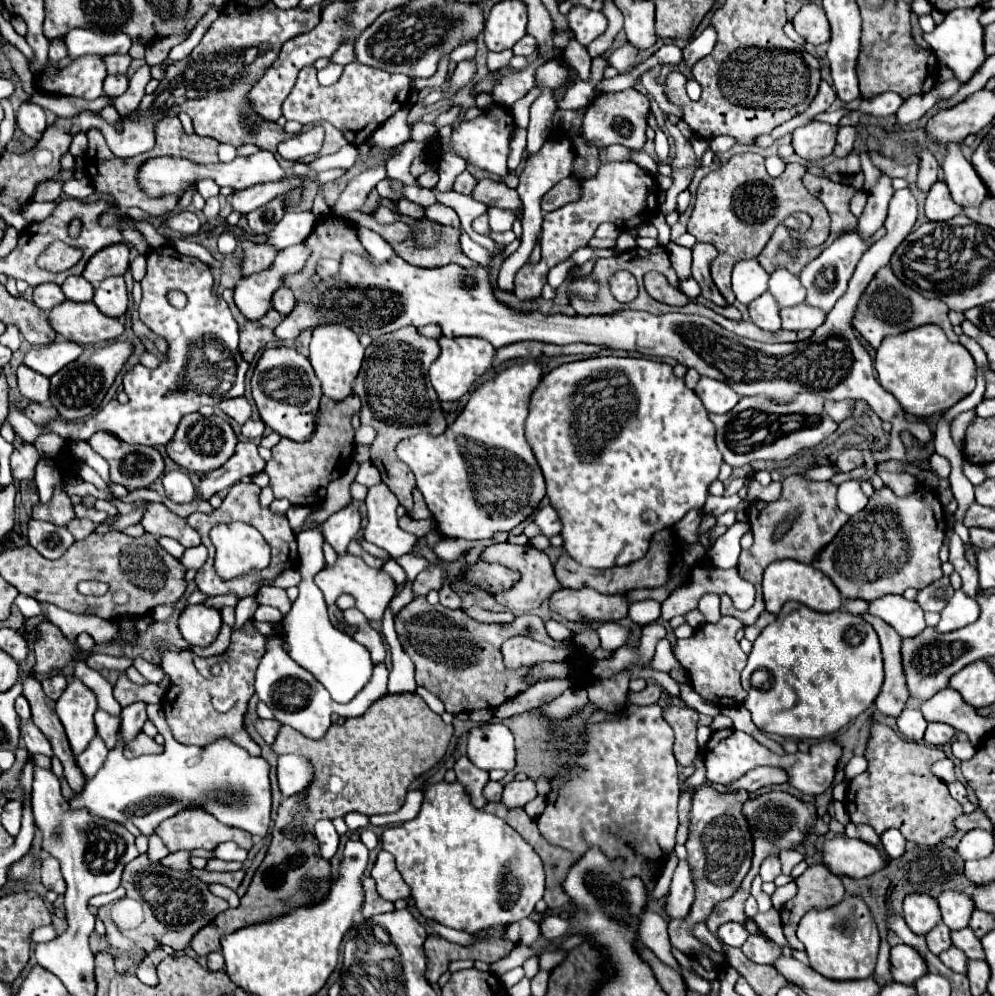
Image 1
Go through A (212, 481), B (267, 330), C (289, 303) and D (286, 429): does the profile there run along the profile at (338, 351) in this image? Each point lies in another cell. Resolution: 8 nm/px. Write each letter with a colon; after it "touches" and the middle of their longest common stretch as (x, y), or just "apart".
A: apart
B: apart
C: apart
D: touches (315, 375)

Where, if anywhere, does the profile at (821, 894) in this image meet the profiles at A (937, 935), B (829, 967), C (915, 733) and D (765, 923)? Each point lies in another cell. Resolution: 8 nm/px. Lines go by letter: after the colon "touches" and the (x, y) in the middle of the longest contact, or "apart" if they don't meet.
A: apart
B: touches (808, 912)
C: apart
D: touches (782, 927)

